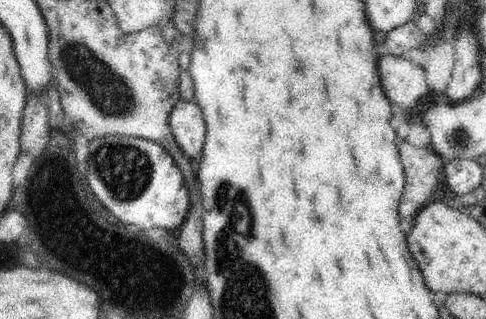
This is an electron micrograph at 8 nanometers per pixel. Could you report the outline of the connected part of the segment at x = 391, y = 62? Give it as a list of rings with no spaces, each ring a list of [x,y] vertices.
[[[383,56],[379,60],[379,76],[387,98],[405,108],[420,105],[421,98],[431,91],[425,69],[403,57]]]

